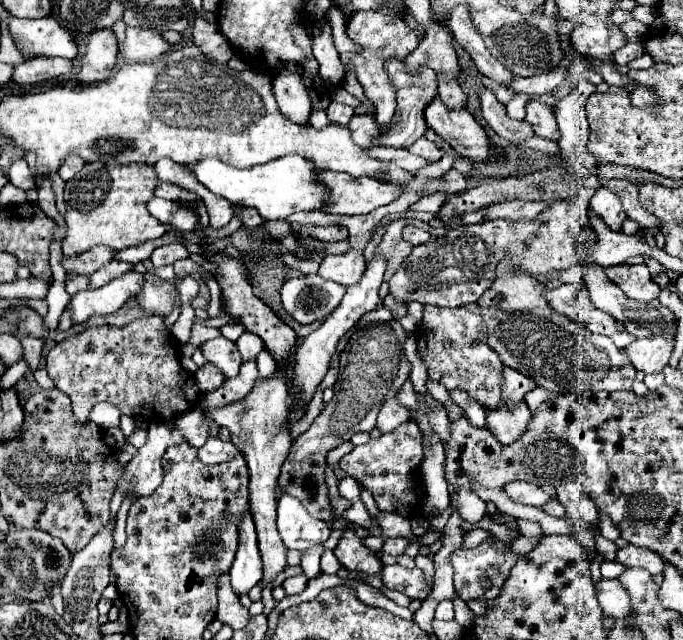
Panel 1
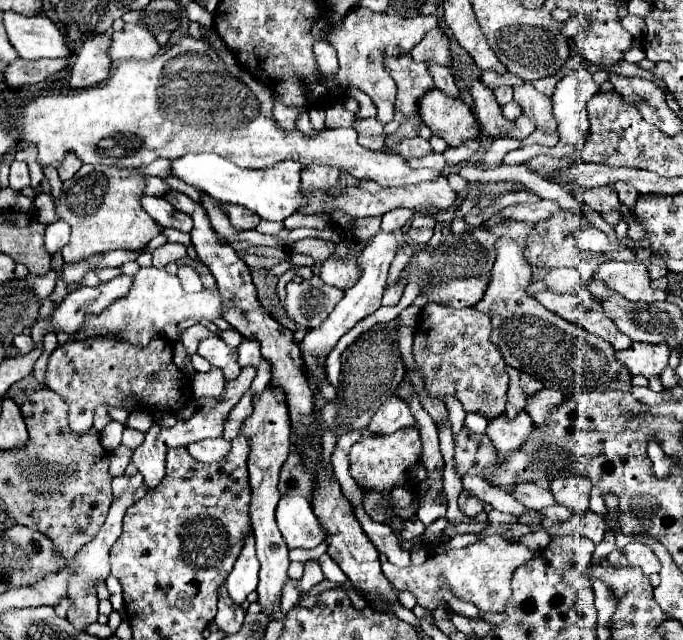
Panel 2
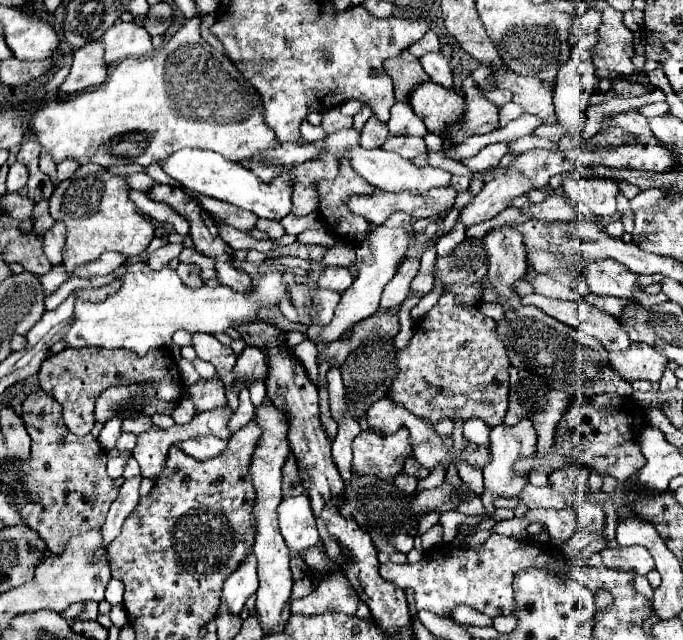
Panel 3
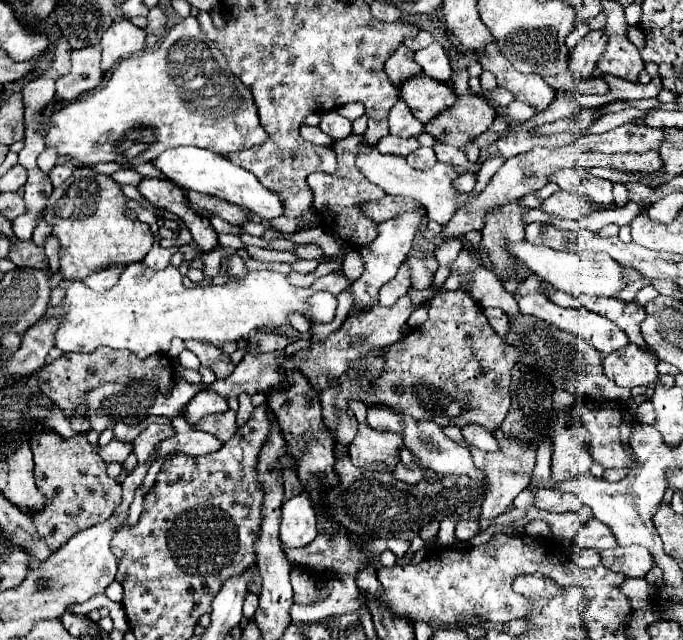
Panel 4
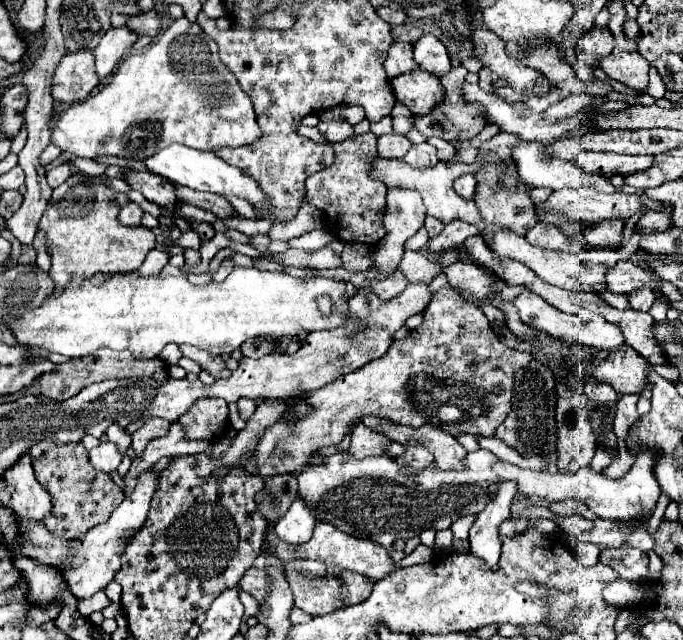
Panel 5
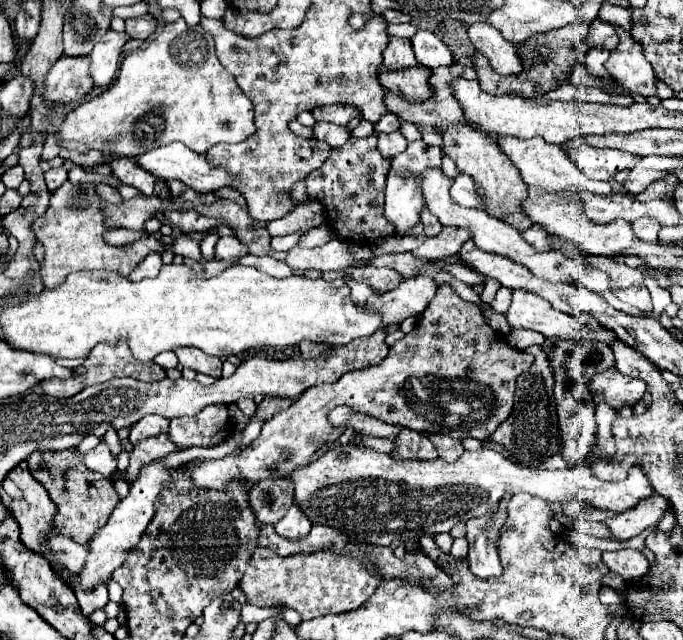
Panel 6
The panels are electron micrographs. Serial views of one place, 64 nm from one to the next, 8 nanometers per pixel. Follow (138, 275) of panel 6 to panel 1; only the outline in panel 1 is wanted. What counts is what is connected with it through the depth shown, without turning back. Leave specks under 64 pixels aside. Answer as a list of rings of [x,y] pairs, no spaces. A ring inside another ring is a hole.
[[[172,242],[172,244],[164,244],[164,246],[156,248],[150,258],[152,258],[154,268],[160,268],[166,264],[174,264],[180,258],[188,258],[188,250],[180,242]]]

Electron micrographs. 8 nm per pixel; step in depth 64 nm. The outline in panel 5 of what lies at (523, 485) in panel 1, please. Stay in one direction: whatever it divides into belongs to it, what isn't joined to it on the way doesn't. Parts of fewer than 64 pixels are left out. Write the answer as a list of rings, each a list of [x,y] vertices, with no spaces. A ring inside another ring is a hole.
[[[568,498],[562,502],[552,502],[548,504],[548,508],[558,516],[567,517],[578,514],[587,520],[595,520],[597,516],[589,510],[580,500]]]

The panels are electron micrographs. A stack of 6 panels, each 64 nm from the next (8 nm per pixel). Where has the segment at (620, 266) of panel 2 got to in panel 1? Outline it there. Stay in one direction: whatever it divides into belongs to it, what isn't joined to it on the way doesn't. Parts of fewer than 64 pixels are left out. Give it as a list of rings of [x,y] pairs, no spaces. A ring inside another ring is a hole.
[[[618,264],[618,266],[608,266],[606,276],[610,282],[614,282],[628,298],[634,300],[644,300],[651,302],[658,298],[660,286],[654,284],[648,268],[644,264],[628,266],[628,264]]]

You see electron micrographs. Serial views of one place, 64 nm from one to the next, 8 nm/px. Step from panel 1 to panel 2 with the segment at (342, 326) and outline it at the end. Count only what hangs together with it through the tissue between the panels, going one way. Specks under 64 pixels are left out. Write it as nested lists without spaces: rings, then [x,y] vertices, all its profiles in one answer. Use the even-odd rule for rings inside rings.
[[[382,230],[366,242],[364,250],[358,254],[358,266],[362,268],[360,280],[358,280],[352,288],[344,290],[344,298],[336,304],[336,308],[334,308],[334,312],[328,316],[328,320],[326,320],[324,324],[320,324],[318,328],[308,330],[306,338],[302,340],[302,348],[308,350],[308,352],[316,358],[318,366],[322,366],[322,358],[328,356],[328,352],[336,346],[336,342],[338,342],[352,326],[356,326],[360,320],[364,320],[366,316],[374,314],[374,312],[380,308],[380,300],[382,300],[384,288],[386,288],[390,264],[392,264],[394,256],[396,256],[396,252],[398,252],[400,248],[402,248],[400,240],[398,240],[392,232],[382,232]]]

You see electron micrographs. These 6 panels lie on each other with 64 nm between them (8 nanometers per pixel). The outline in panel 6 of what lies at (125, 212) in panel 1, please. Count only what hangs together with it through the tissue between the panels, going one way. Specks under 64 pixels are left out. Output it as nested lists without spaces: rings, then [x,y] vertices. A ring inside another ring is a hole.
[[[64,182],[56,190],[56,194],[52,194],[50,206],[44,212],[44,216],[40,216],[32,224],[36,242],[40,242],[44,246],[44,262],[40,266],[40,276],[42,276],[42,284],[46,288],[54,288],[56,284],[60,284],[60,280],[64,280],[64,276],[68,276],[72,272],[80,272],[80,270],[114,272],[118,268],[128,268],[128,272],[132,272],[132,268],[138,262],[142,262],[150,252],[162,254],[164,250],[168,250],[168,246],[160,244],[152,234],[130,246],[120,246],[120,248],[108,246],[102,238],[102,234],[108,226],[104,224],[104,216],[100,216],[98,204],[100,202],[94,192],[94,184]],[[70,202],[84,202],[84,206],[70,204]]]

